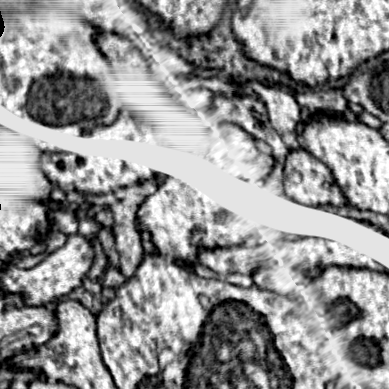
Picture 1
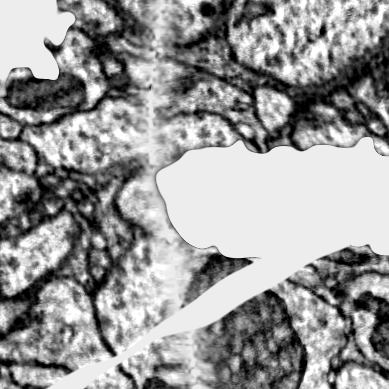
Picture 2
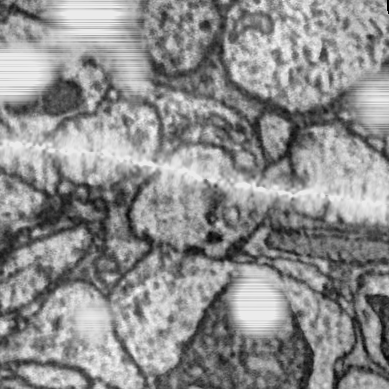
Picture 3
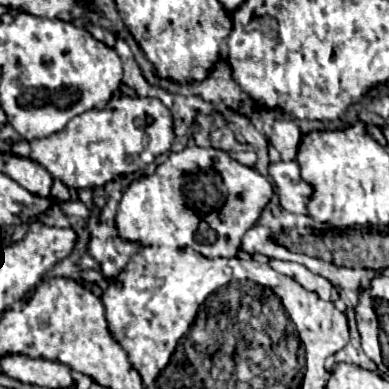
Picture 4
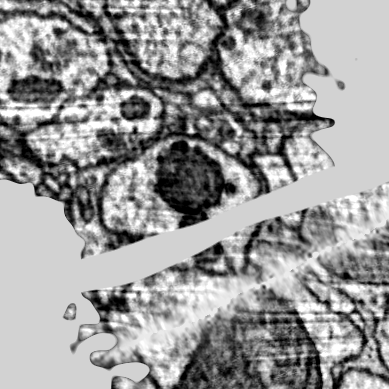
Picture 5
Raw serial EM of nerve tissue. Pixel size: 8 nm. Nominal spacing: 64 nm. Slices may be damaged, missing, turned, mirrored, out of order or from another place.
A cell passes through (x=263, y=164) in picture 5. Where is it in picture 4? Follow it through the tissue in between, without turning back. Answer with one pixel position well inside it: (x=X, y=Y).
(x=294, y=193)

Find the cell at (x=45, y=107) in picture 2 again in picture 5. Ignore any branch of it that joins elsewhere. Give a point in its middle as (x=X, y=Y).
(x=42, y=63)

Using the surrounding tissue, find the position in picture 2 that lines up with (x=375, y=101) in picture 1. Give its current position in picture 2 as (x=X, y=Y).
(x=371, y=101)

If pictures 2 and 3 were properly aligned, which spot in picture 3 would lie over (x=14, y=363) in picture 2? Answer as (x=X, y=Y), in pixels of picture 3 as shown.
(x=30, y=368)

